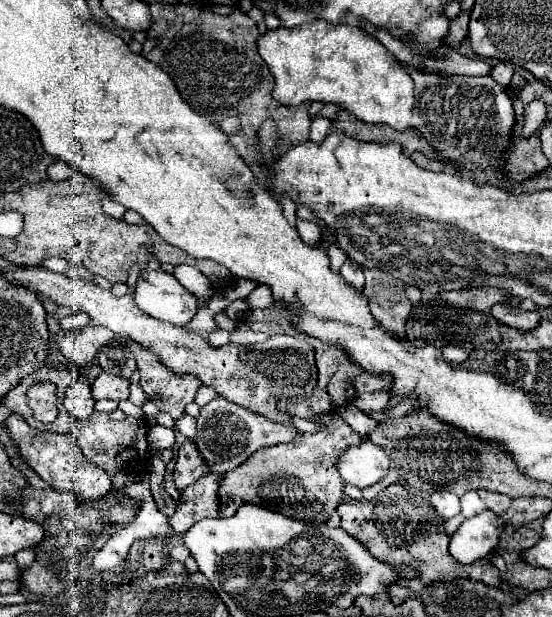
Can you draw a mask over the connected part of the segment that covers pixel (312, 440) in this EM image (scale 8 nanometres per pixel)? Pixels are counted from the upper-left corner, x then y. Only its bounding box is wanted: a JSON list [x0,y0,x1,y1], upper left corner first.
[219,414,361,524]

